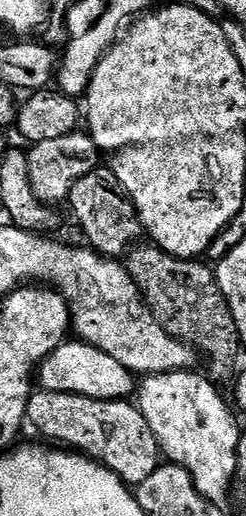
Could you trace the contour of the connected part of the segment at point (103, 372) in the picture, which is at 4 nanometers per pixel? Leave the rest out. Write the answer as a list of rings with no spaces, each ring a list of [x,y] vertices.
[[[66,340],[45,362],[40,363],[38,386],[50,392],[70,392],[78,396],[90,396],[94,400],[115,402],[131,399],[138,390],[138,382],[132,371],[118,364],[114,356],[106,356],[102,348],[94,348],[88,342],[79,340]]]

